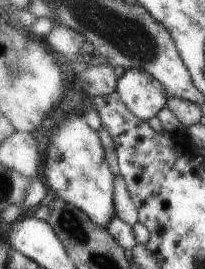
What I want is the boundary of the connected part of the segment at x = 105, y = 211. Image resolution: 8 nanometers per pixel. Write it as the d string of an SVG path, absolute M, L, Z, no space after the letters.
M75 113L55 122L47 146L49 148L46 149L43 170L47 186L55 192L57 197L82 210L97 226L105 227L106 224L109 224L109 221L115 217L114 175L109 169L109 164L105 161L105 150L101 145L99 135L87 124L84 115Z

